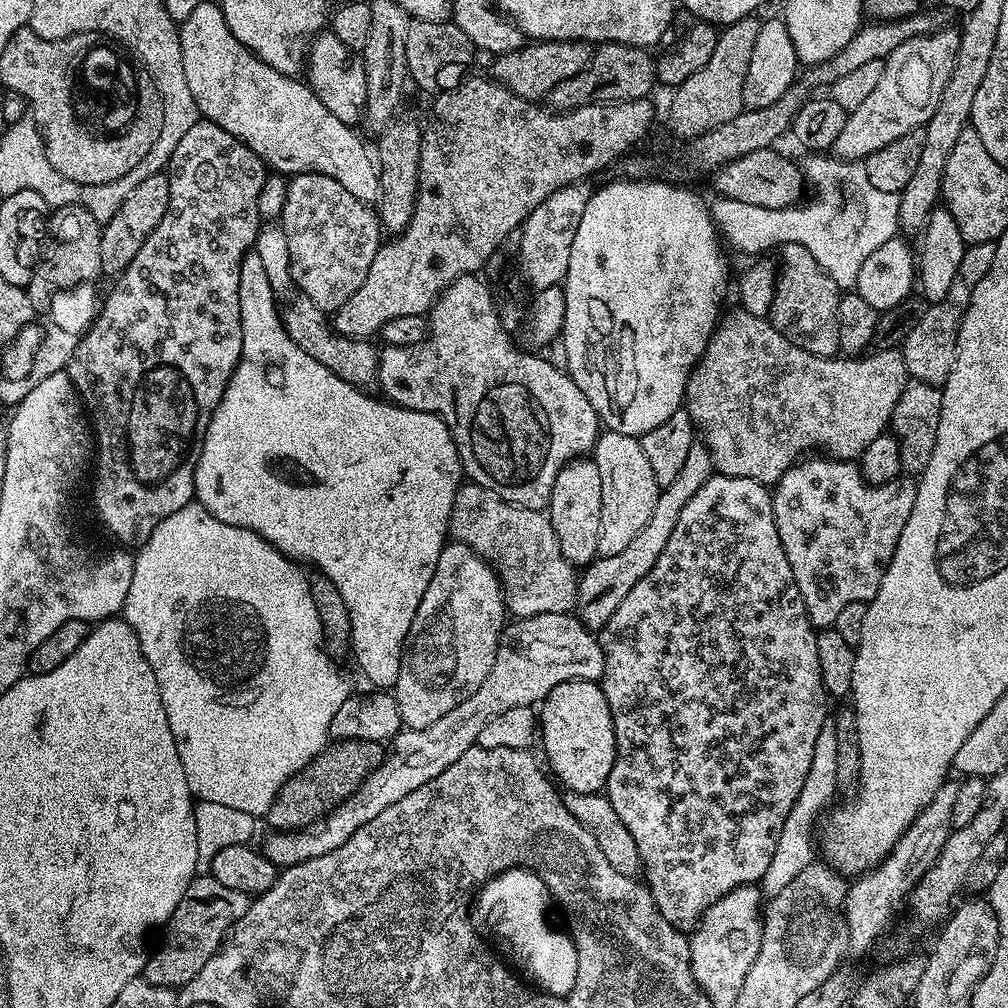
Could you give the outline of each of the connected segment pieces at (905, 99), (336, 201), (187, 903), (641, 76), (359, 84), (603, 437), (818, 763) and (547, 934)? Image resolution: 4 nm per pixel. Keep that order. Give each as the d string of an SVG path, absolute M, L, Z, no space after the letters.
M946 26L902 42L884 60L881 79L869 97L849 113L841 134L832 143L831 153L840 160L863 161L895 138L921 129L937 110L942 90L953 72L960 45L960 31Z
M299 172L287 181L286 187L288 193L278 220L286 234L286 243L290 245L293 285L324 313L335 313L346 302L346 298L350 298L350 294L354 294L358 286L362 286L366 273L370 271L370 262L374 262L374 254L378 254L382 243L380 221L369 205L354 198L350 190L342 190L342 182L326 174Z
M197 874L186 886L186 894L182 894L182 902L174 906L174 914L162 926L164 937L160 945L144 961L143 979L154 986L166 986L173 990L183 988L224 943L232 927L246 914L250 903L249 893L230 890L230 886L222 886L210 874Z
M602 44L593 51L592 62L586 70L558 82L546 100L557 112L573 112L583 104L606 104L617 100L642 100L651 97L652 84L657 83L656 62L651 51L629 44Z
M331 30L321 31L307 45L306 83L322 102L322 106L326 106L326 110L330 110L330 114L334 114L334 118L338 118L338 122L346 122L356 126L364 120L364 111L366 110L366 66L364 65L363 55L352 52L350 46L338 42L338 38Z
M601 431L594 449L594 459L598 466L598 474L602 474L602 518L598 522L598 553L600 556L609 556L626 550L626 546L630 546L630 541L641 532L642 526L650 522L650 514L654 514L654 502L658 502L661 488L658 482L654 482L650 462L637 437Z
M829 722L822 726L822 731L818 733L818 738L814 741L814 758L810 761L806 782L802 782L802 790L799 792L790 814L786 814L786 822L782 822L782 835L778 838L778 846L770 858L770 866L767 868L766 874L762 874L760 879L758 887L765 897L771 898L774 894L778 894L778 890L782 890L782 886L794 882L794 878L798 878L798 874L802 874L802 870L806 870L806 866L813 864L815 856L812 855L815 852L817 855L818 844L814 836L812 840L812 831L815 828L817 831L822 813L833 803L832 798L835 794L838 794L837 782L838 734L835 723Z
M508 868L479 889L474 900L474 916L512 951L513 958L524 967L523 975L539 991L563 998L570 994L578 978L578 954L571 935L567 931L559 932L548 921L548 904L548 887L536 872Z

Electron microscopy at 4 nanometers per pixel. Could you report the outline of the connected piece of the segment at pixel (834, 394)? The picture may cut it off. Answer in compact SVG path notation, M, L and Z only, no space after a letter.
M735 310L723 317L717 323L716 331L713 332L702 358L692 369L688 379L688 389L684 391L686 410L690 414L692 423L696 425L699 439L707 448L715 471L721 476L733 476L734 478L754 478L754 482L775 486L796 463L809 455L811 448L817 448L817 453L827 454L829 457L849 462L859 461L861 454L874 442L874 438L885 435L889 431L894 414L894 406L898 406L898 398L902 398L902 390L906 390L910 379L906 370L904 353L899 347L881 347L878 352L865 355L863 358L837 358L836 356L815 356L798 346L788 343L788 339L777 330L772 321L763 317L755 316L743 310Z

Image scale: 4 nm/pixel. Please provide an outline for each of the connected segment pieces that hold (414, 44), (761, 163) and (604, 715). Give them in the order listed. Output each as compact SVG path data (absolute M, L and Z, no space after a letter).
M412 20L406 30L406 62L411 83L424 92L439 94L458 87L469 75L474 49L457 24L439 20Z
M775 147L754 150L754 154L746 154L721 165L711 177L713 186L720 191L717 193L725 200L750 202L750 206L763 208L791 208L792 205L801 203L805 195L804 188L806 192L806 177L801 165L787 160L782 153L776 151Z
M567 680L554 686L554 690L550 690L550 694L539 705L538 732L542 738L544 735L545 757L543 756L543 759L546 764L546 759L548 759L547 767L550 769L551 775L561 785L564 783L568 792L599 793L607 785L616 757L616 735L610 706L606 702L606 694L600 689L597 681Z

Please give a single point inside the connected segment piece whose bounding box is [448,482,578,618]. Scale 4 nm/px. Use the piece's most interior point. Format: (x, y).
(520, 543)

